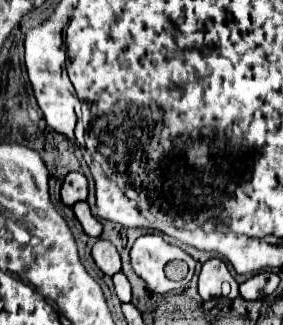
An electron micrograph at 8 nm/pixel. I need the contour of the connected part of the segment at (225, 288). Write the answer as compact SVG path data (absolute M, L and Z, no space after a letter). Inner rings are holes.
M211 258L203 264L199 272L199 296L203 300L211 300L217 296L227 296L227 298L239 296L237 282L229 274L221 258Z

